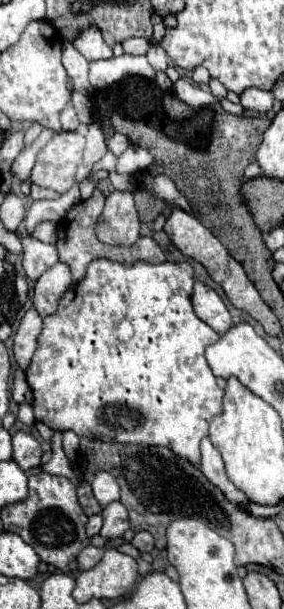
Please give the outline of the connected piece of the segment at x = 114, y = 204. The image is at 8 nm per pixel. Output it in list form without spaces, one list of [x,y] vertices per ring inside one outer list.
[[[114,190],[106,196],[104,212],[96,224],[96,236],[100,242],[112,246],[132,246],[140,238],[140,218],[132,192]]]

